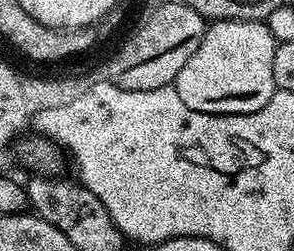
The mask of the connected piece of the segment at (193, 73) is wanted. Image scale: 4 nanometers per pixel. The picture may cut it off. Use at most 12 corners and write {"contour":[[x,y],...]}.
{"contour":[[220,19],[173,84],[189,109],[248,115],[277,90],[266,22]]}

